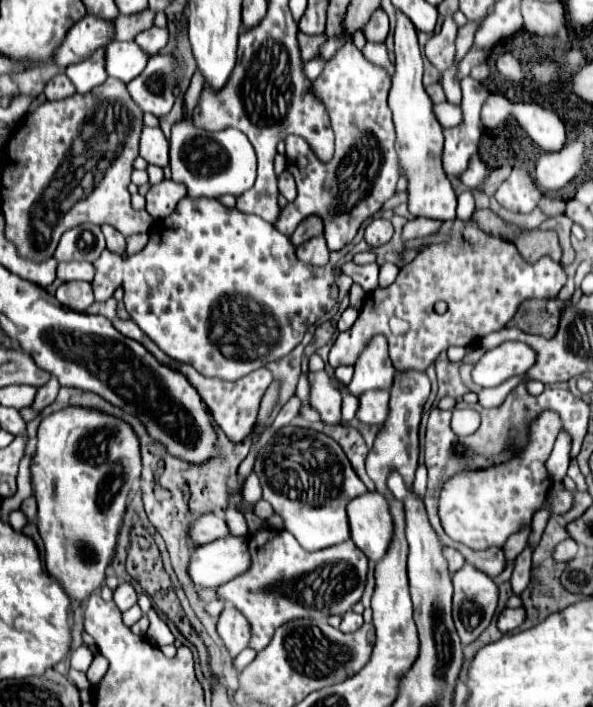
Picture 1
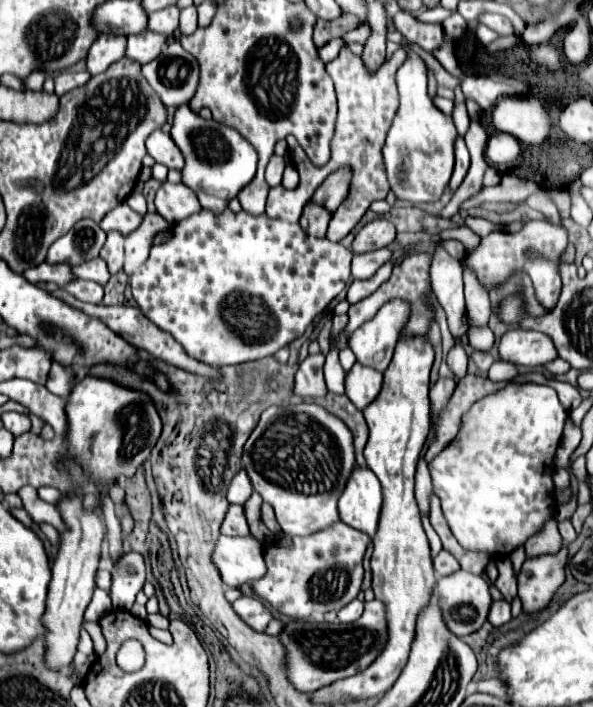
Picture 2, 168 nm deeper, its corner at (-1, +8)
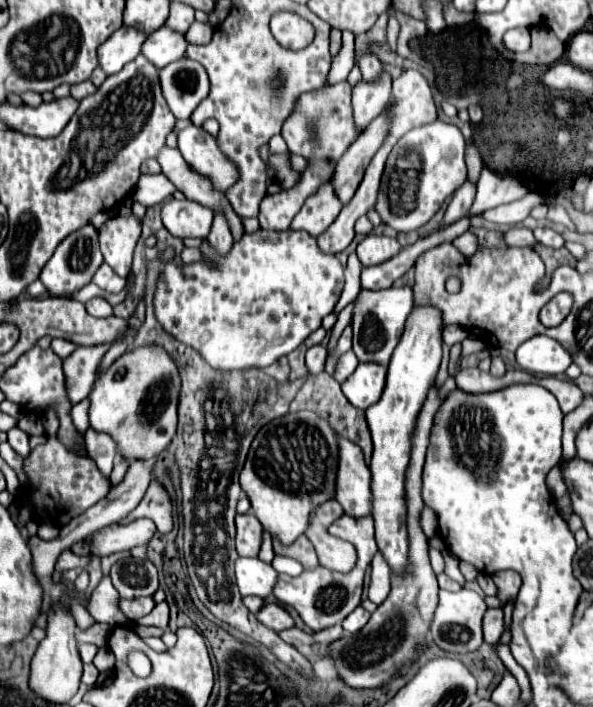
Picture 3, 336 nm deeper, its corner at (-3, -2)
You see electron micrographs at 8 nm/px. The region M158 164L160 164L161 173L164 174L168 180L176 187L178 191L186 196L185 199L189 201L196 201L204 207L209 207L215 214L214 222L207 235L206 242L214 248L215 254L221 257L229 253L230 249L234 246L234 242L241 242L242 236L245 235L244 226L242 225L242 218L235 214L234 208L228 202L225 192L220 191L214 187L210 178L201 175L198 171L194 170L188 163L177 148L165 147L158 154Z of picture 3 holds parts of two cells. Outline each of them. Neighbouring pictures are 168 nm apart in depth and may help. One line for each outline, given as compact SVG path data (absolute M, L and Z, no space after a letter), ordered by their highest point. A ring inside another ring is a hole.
M165 147L158 154L158 164L161 173L186 196L189 201L196 201L204 207L209 207L214 214L221 214L227 221L233 240L241 242L245 235L242 218L235 214L234 208L228 202L225 192L214 187L210 178L194 170L177 148Z
M215 214L214 222L207 235L206 242L214 248L215 254L221 257L229 253L230 249L234 246L234 240L227 227L227 221L221 214Z

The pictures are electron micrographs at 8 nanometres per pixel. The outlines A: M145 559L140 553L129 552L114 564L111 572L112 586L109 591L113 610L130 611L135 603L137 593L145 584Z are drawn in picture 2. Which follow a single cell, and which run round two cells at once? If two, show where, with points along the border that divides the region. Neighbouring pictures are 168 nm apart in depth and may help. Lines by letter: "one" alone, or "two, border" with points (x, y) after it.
A: one

